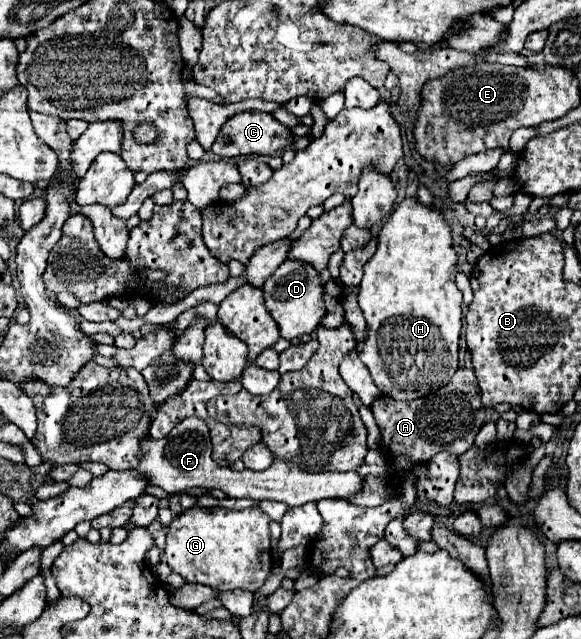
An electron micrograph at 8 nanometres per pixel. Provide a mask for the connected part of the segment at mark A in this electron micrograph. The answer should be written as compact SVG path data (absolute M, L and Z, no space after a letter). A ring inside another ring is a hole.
M457 370L451 382L439 392L417 398L413 402L399 402L389 396L379 396L371 404L371 412L381 428L381 446L389 458L389 474L387 476L365 476L363 490L349 498L357 506L379 506L389 500L389 478L397 478L401 474L411 472L417 464L431 460L437 452L451 452L461 456L473 446L473 440L481 426L485 424L485 408L479 400L479 388L475 374L471 370Z

